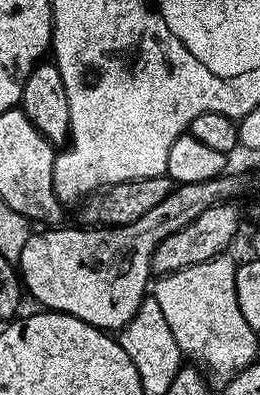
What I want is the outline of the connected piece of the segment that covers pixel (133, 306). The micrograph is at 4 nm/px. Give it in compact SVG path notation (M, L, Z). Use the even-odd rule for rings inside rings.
M220 175L213 179L205 179L197 183L175 185L171 193L146 213L128 225L108 225L106 227L82 227L83 229L59 229L63 227L47 227L44 233L32 232L29 243L21 250L21 259L17 262L17 272L22 284L40 301L44 310L52 313L68 313L69 316L89 323L94 329L104 331L120 331L136 315L144 298L149 293L149 282L152 280L151 257L161 239L169 239L173 231L181 231L181 227L189 227L201 211L209 211L209 207L221 205L232 200L225 193L227 185L231 185L231 175Z

